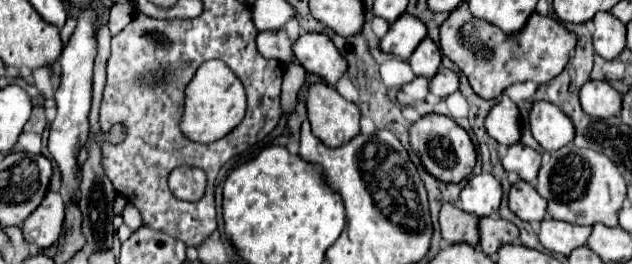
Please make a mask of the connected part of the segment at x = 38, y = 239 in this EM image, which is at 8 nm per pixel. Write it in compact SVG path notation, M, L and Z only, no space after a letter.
M49 192L41 202L41 206L37 206L37 210L25 220L23 236L29 244L49 248L59 240L63 220L65 220L65 202L61 194Z

